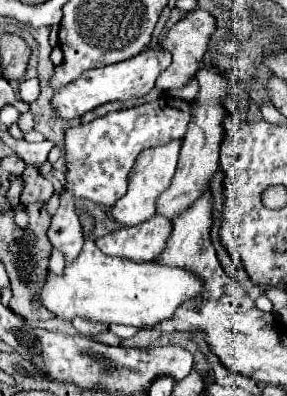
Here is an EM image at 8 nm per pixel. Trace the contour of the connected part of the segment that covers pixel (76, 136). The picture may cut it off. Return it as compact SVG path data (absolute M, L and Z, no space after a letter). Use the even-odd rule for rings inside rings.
M162 96L156 102L142 104L128 110L110 112L90 124L78 124L66 130L66 166L68 182L60 194L60 206L52 216L47 232L53 247L62 252L66 264L76 262L83 246L83 233L76 213L76 200L92 200L98 204L112 204L127 192L127 177L136 162L136 156L152 146L182 138L190 120L190 102ZM75 204L75 206L74 206ZM72 214L73 217L68 218Z

